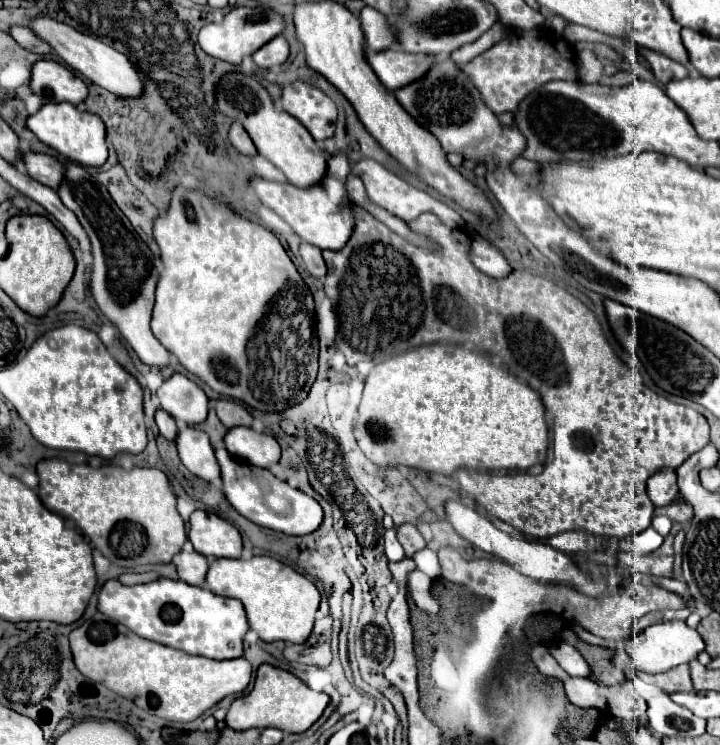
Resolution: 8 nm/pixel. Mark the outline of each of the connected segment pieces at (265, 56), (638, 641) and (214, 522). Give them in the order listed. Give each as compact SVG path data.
M276 35L272 41L268 41L264 47L260 47L252 55L254 63L262 69L270 69L272 65L282 65L288 59L288 43L282 35Z
M666 621L652 627L646 627L644 631L638 631L632 639L622 643L622 647L632 657L634 665L644 673L664 673L680 663L690 663L698 657L700 651L704 651L704 641L698 635L696 629L690 629L684 621Z
M194 511L190 515L188 539L206 557L240 557L242 537L238 529L214 513Z

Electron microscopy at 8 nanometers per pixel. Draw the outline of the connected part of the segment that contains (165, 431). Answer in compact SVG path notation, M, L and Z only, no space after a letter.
M156 409L156 425L160 429L160 435L164 435L166 439L174 439L176 437L176 421L172 419L172 415L168 415L164 409Z

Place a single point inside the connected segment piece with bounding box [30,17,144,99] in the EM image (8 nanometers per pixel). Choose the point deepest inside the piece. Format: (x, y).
(112, 70)

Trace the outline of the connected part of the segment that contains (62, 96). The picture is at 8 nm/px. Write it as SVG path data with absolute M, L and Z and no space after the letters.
M50 59L34 63L30 87L44 103L68 101L72 105L78 105L88 97L86 83L62 63Z

